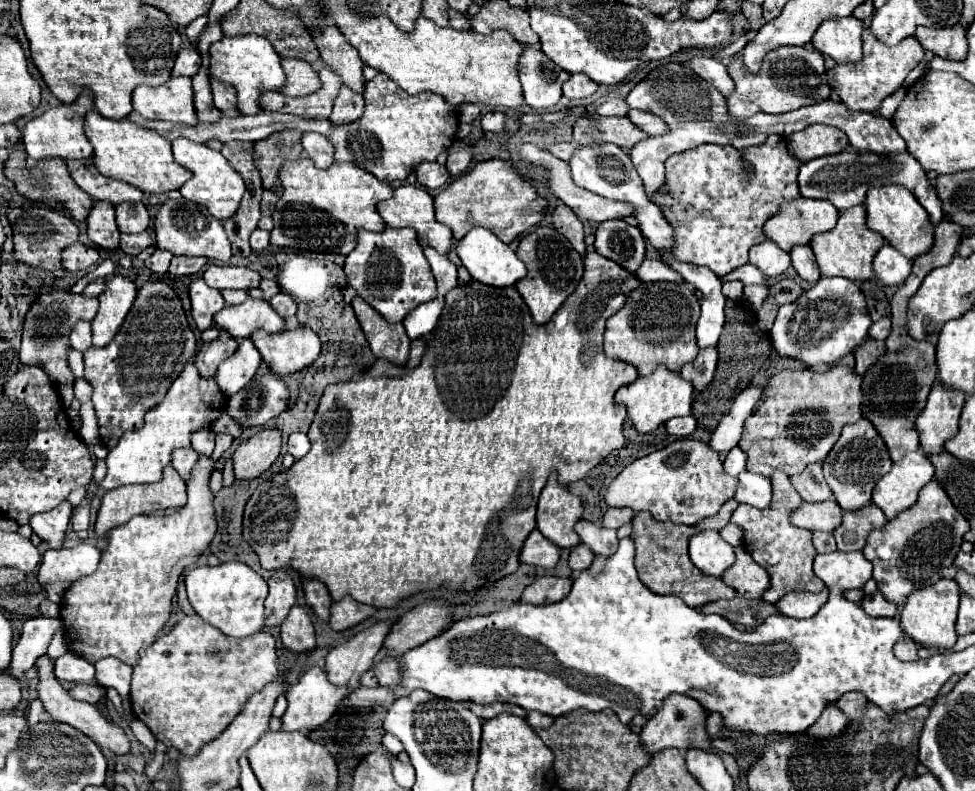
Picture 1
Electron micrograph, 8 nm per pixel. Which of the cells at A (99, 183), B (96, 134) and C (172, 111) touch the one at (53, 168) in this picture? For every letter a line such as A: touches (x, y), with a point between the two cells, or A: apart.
A: touches (77, 183)
B: apart
C: apart

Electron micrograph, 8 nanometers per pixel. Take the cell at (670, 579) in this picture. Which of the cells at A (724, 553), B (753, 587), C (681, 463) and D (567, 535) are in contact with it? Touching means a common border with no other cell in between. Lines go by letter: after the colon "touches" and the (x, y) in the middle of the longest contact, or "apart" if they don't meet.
A: touches (695, 564)
B: touches (729, 585)
C: touches (664, 520)
D: apart

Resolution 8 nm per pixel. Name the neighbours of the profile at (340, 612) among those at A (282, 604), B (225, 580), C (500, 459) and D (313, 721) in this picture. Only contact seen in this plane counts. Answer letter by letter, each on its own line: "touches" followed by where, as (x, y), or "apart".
A: apart
B: apart
C: touches (356, 601)
D: apart

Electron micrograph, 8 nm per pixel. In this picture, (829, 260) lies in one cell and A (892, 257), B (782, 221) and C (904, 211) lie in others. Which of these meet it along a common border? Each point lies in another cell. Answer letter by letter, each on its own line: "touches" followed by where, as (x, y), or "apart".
A: touches (873, 260)
B: touches (827, 231)
C: touches (871, 228)

